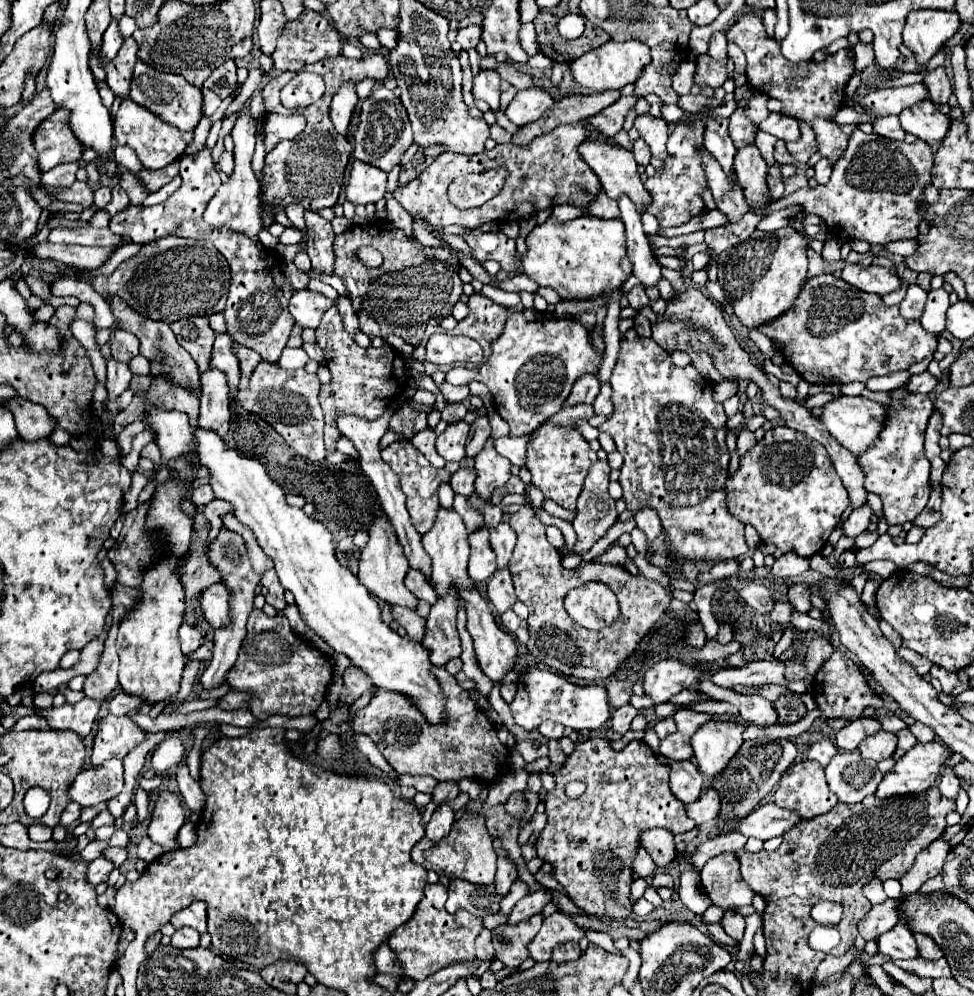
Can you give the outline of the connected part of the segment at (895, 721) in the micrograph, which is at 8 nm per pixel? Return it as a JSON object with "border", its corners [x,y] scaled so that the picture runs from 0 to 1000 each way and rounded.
{"border":[[[906,717],[906,719],[899,719],[899,723],[906,727],[906,731],[908,733],[914,733],[914,735],[922,735],[922,733],[926,733],[930,727],[922,721],[922,719],[918,719],[918,717]]]}

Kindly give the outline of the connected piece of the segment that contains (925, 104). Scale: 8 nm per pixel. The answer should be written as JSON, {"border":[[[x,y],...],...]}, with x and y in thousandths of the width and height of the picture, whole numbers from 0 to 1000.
{"border":[[[955,98],[938,104],[936,108],[928,108],[924,112],[924,124],[930,133],[936,133],[949,143],[967,143],[973,133],[975,118],[963,112]]]}

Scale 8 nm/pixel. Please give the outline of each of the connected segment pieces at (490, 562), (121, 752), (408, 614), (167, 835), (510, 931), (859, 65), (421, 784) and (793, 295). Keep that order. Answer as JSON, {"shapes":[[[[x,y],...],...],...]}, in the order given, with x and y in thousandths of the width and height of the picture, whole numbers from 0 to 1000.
{"shapes":[[[[501,530],[489,532],[483,536],[483,562],[480,562],[480,578],[487,588],[499,584],[509,574],[507,556],[501,548]]],[[[111,717],[105,721],[103,735],[97,741],[94,767],[105,767],[111,761],[127,761],[140,747],[150,741],[150,735],[131,719]]],[[[402,608],[402,616],[405,616],[405,622],[417,633],[417,637],[423,643],[431,645],[435,641],[437,620],[429,618],[425,612],[419,612],[419,610],[413,610],[413,608]]],[[[168,793],[160,801],[156,823],[152,829],[152,839],[160,847],[164,847],[168,855],[181,853],[183,851],[181,837],[183,837],[185,829],[189,827],[189,823],[191,823],[191,819],[189,819],[189,813],[187,813],[183,799],[175,793]]],[[[550,918],[530,930],[513,928],[505,934],[505,948],[509,954],[509,964],[513,964],[520,972],[532,972],[538,966],[538,954],[542,946],[552,938],[556,930],[556,920]]],[[[881,42],[877,47],[878,52],[878,69],[876,76],[886,71],[891,65],[898,60],[896,44],[885,44]]],[[[411,779],[411,789],[425,789],[429,795],[437,795],[444,797],[446,789],[450,787],[446,781],[441,779]]],[[[813,227],[803,229],[801,235],[776,231],[768,241],[737,257],[737,283],[752,313],[766,329],[791,325],[815,307],[830,273],[828,245],[830,241]]]]}

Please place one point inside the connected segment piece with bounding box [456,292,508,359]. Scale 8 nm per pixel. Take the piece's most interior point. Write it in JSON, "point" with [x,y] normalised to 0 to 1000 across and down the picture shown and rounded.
{"point":[500,319]}

